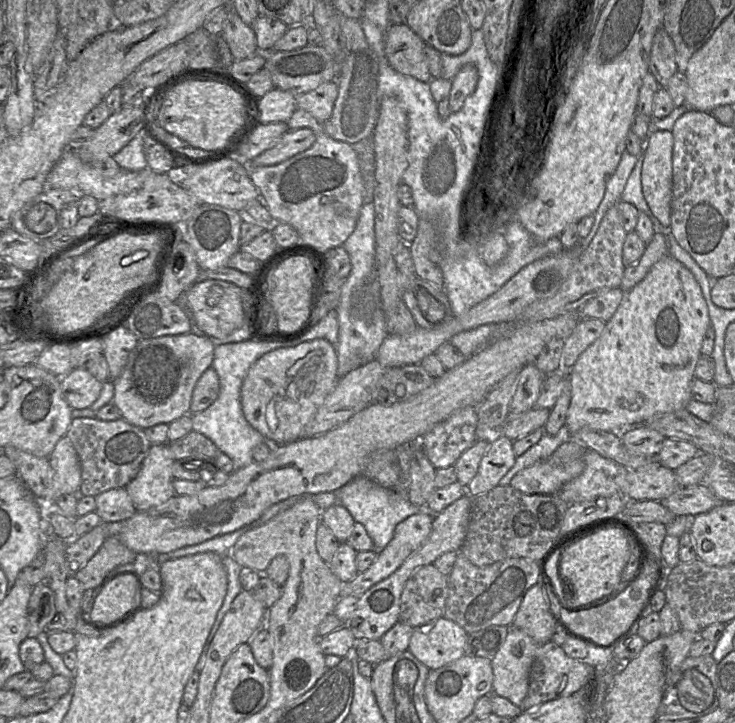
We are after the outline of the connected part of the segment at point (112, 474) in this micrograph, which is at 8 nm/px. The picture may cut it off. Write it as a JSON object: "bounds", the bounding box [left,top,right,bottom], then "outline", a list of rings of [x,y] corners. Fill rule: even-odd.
{"bounds":[65,418,151,497],"outline":[[[74,418],[65,435],[71,441],[80,460],[81,485],[79,492],[83,496],[96,497],[110,489],[125,488],[138,474],[151,443],[143,429],[129,424],[124,419],[103,421],[97,418]]]}

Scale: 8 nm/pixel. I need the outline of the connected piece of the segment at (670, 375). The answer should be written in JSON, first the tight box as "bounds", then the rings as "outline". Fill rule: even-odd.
{"bounds":[565,255,711,433],"outline":[[[666,255],[656,262],[644,279],[624,293],[617,310],[600,335],[567,371],[571,401],[565,429],[575,433],[583,428],[621,432],[644,423],[656,414],[685,409],[692,398],[691,383],[701,355],[706,330],[711,325],[707,303],[693,274],[678,260]]]}

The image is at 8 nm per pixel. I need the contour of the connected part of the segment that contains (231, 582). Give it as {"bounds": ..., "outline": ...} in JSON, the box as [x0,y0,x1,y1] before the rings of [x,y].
{"bounds":[195,555,243,672],"outline":[[[225,555],[222,557],[223,566],[227,572],[227,593],[225,595],[223,604],[219,609],[213,627],[207,637],[206,643],[203,647],[201,656],[199,658],[198,663],[196,664],[195,670],[201,672],[201,670],[205,666],[206,655],[209,649],[209,646],[220,627],[220,624],[230,609],[231,604],[235,597],[243,590],[241,581],[240,581],[240,571],[242,567],[234,560],[231,555]]]}

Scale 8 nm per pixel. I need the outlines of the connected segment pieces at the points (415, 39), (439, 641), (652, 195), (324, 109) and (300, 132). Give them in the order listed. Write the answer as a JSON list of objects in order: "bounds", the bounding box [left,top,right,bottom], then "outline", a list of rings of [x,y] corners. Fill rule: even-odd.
[{"bounds":[385,23,432,83],"outline":[[[406,23],[391,24],[385,32],[385,53],[398,72],[430,83],[432,75],[425,54],[425,41]]]},{"bounds":[408,616,469,670],"outline":[[[444,616],[414,628],[408,650],[430,670],[446,666],[466,655],[469,634]]]},{"bounds":[641,130,673,227],"outline":[[[672,130],[651,134],[641,171],[643,196],[652,214],[664,227],[669,227],[671,223],[673,143]]]},{"bounds":[297,82,337,123],"outline":[[[325,82],[314,90],[297,96],[297,107],[309,112],[320,123],[324,123],[332,115],[337,96],[337,82]]]},{"bounds":[251,128,316,168],"outline":[[[309,128],[289,130],[277,143],[253,159],[251,168],[273,166],[309,149],[316,141],[316,134]]]}]

